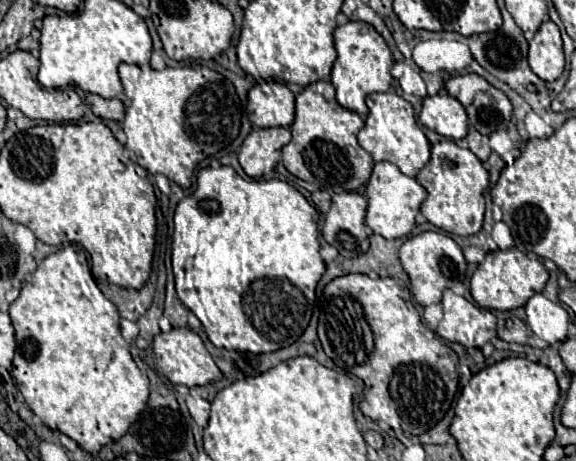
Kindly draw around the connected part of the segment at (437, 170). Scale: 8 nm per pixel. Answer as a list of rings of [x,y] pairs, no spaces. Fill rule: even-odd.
[[[441,140],[431,148],[431,160],[417,174],[417,182],[427,190],[427,200],[421,204],[421,214],[437,228],[457,234],[471,236],[483,226],[485,214],[485,190],[489,186],[489,172],[483,162],[467,148],[459,148],[453,140]]]

